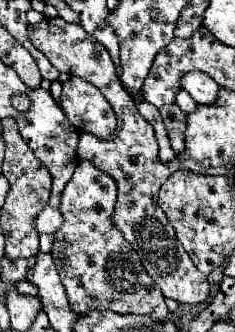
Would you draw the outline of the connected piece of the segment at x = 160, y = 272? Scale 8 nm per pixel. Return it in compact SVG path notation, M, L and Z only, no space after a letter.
M60 17L54 19L42 19L38 25L28 27L28 37L36 49L40 49L50 63L68 75L76 75L92 83L102 91L102 95L110 101L112 109L116 111L118 117L118 127L114 135L106 141L98 141L90 133L80 133L80 143L78 143L78 157L90 161L96 165L100 171L112 175L118 183L118 201L116 201L116 211L114 211L114 223L116 227L124 233L126 241L132 245L132 249L138 253L144 269L148 275L154 279L154 283L160 287L162 295L168 299L174 299L178 303L186 305L196 305L208 299L210 285L204 273L196 271L192 259L184 251L182 243L176 239L174 227L168 223L164 211L156 203L156 195L160 191L160 185L164 179L168 179L176 169L178 169L178 159L170 163L162 163L158 159L158 143L154 129L148 121L142 119L138 113L138 107L132 97L128 97L126 89L122 87L112 57L108 51L92 39L82 25L76 23L66 23Z

